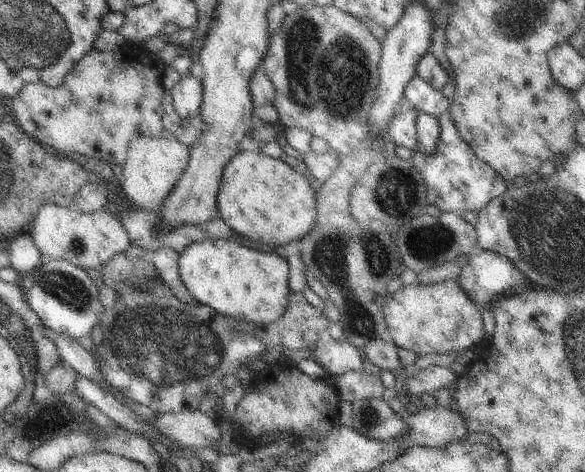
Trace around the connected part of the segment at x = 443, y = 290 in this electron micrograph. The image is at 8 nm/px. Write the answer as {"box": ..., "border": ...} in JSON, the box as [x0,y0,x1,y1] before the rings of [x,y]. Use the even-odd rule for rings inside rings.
{"box":[385,279,484,356],"border":[[[447,279],[425,285],[417,281],[407,287],[395,287],[394,293],[393,297],[386,298],[385,323],[390,338],[399,348],[414,351],[419,356],[457,354],[484,340],[481,312],[457,283]]]}

